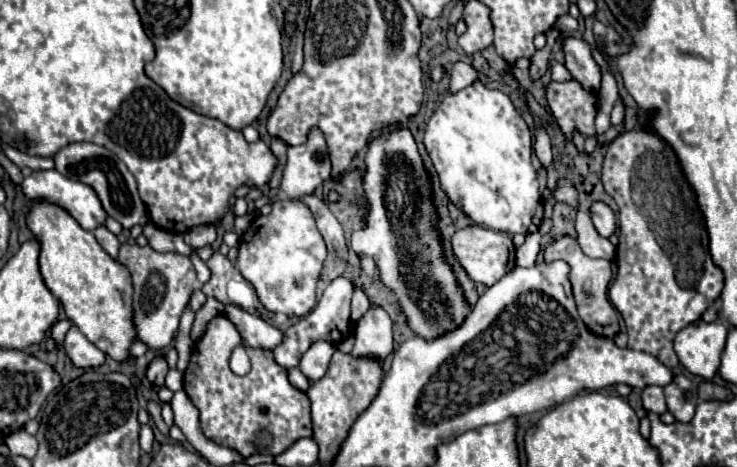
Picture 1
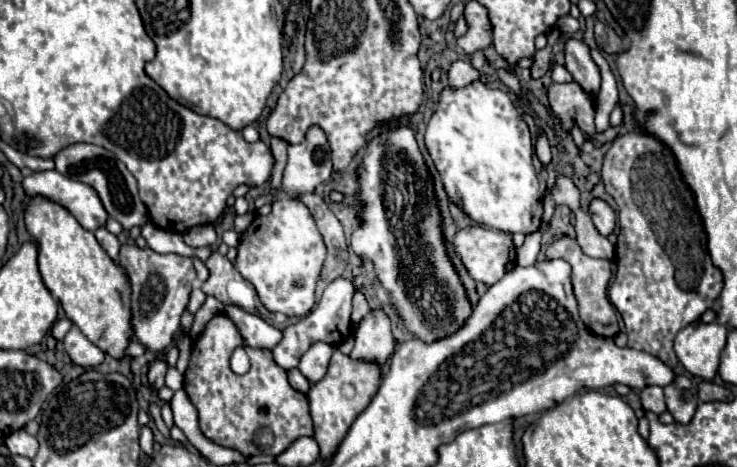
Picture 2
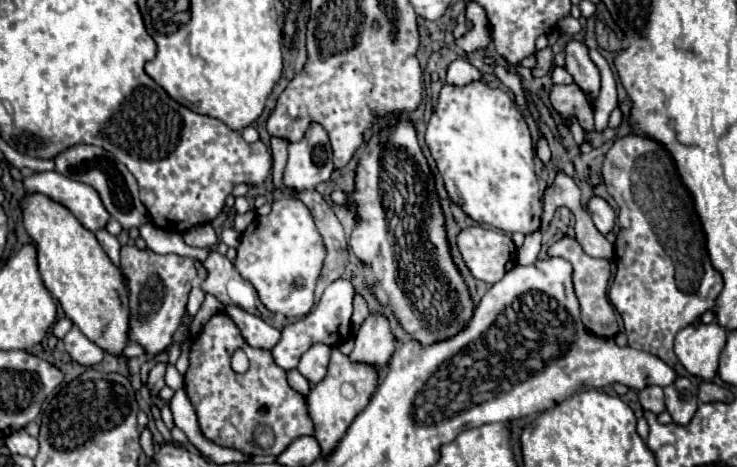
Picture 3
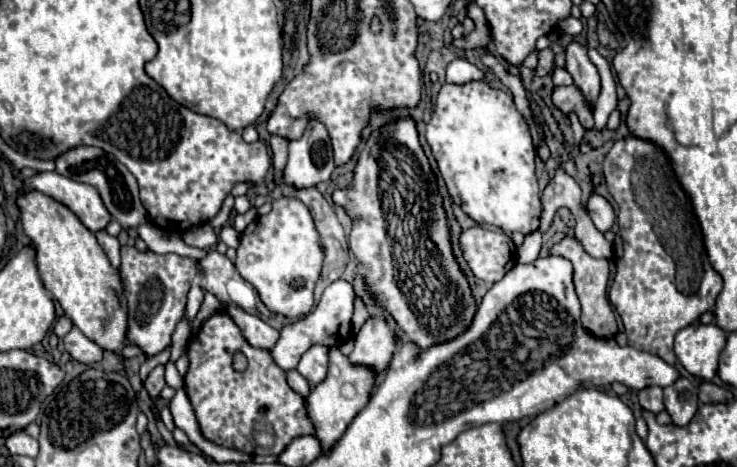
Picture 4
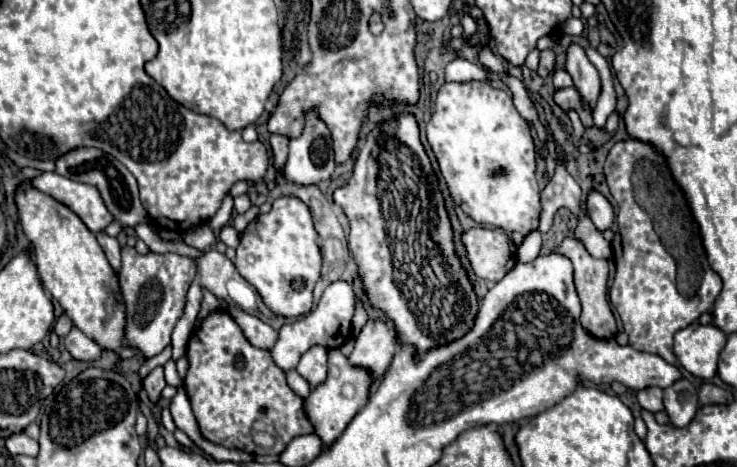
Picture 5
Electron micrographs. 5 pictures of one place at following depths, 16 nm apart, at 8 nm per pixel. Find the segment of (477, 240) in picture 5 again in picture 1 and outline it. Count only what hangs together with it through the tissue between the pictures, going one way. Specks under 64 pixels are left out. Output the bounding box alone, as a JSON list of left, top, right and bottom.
[452,224,516,286]

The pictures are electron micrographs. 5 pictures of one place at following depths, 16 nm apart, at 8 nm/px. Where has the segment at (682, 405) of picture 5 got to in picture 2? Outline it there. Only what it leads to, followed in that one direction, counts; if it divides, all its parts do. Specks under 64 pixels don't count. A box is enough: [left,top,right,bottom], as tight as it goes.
[664,376,698,424]

